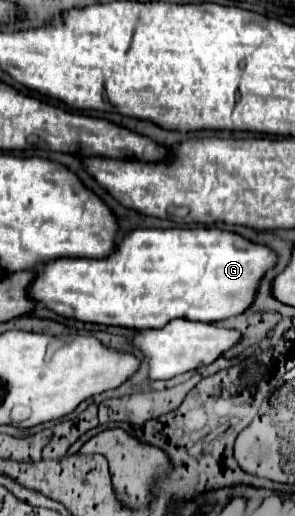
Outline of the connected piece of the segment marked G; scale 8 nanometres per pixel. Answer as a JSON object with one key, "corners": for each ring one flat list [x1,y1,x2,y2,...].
{"corners":[[137,229,123,237,113,255,105,259,57,259,39,269,29,295,57,315,89,323,131,329,161,329,171,319,215,323,241,315,255,301,263,275,275,267,277,253,239,233,221,229]]}

